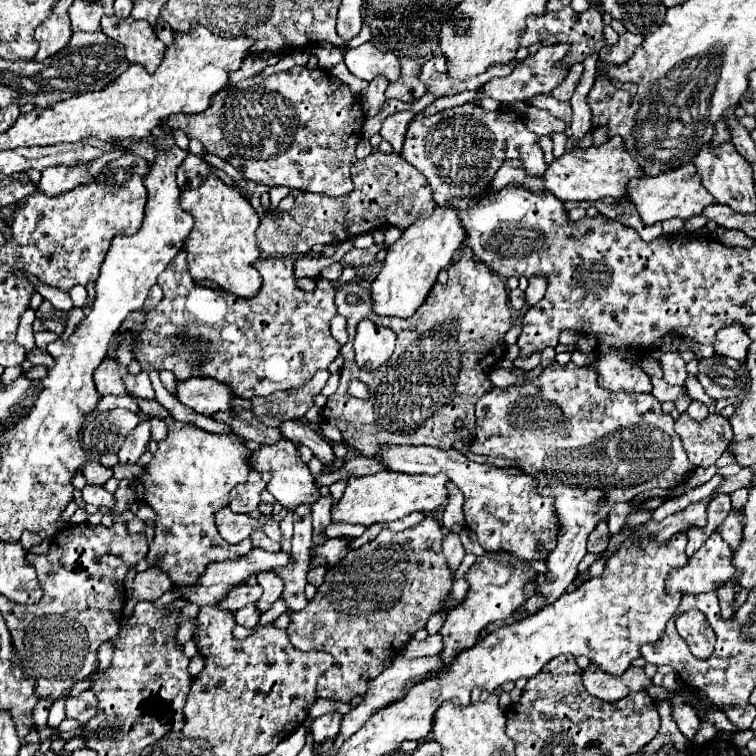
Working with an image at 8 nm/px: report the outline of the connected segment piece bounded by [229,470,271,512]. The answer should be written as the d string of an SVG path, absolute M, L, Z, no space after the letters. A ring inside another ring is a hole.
M249 472L247 482L231 490L229 508L233 512L253 512L261 502L261 490L267 486L269 478L271 476L267 476L267 472Z

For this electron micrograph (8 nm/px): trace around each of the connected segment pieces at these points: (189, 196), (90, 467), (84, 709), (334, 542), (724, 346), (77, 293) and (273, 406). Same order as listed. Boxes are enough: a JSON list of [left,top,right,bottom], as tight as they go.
[[181,174,261,298],[83,462,113,486],[65,690,97,724],[311,538,351,566],[713,324,751,362],[68,286,88,308],[253,370,329,428]]

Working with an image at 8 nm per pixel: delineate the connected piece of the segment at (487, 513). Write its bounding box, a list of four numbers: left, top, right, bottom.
[377,444,559,560]

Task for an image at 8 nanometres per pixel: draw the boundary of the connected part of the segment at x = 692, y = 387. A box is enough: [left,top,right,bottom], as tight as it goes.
[685,375,714,406]

